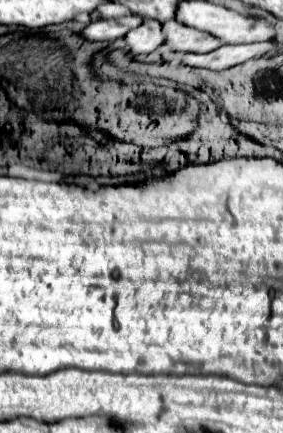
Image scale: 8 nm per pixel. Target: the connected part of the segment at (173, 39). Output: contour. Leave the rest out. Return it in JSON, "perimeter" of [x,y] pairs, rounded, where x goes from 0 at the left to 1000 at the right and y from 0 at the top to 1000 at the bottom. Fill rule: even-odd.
{"perimeter":[[[615,44],[580,53],[572,76],[580,76],[580,104],[594,104],[608,118],[742,122],[784,104],[749,81],[728,81],[721,72],[686,72],[678,62],[636,58]]]}

